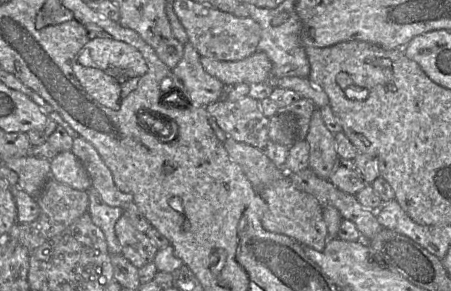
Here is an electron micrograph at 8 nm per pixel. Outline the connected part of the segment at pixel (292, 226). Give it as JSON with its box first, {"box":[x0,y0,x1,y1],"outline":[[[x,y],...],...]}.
{"box":[259,174,331,251],"outline":[[[288,174],[265,187],[259,194],[267,204],[262,217],[262,225],[266,230],[293,238],[316,251],[325,248],[331,237],[323,219],[322,206],[315,197],[297,189]]]}

